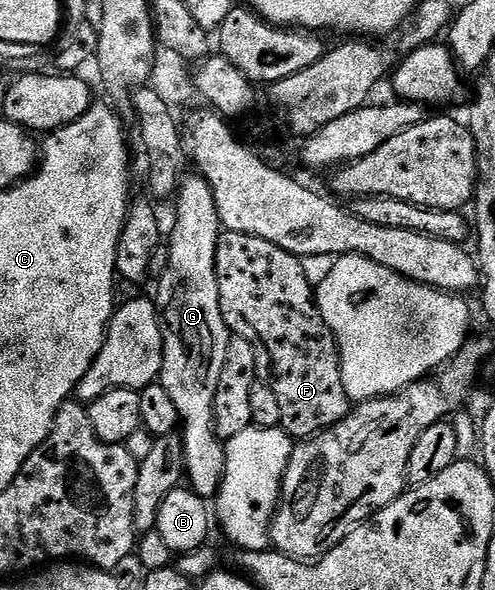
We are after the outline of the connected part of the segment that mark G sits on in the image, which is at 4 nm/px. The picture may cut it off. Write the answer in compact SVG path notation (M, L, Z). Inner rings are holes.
M189 173L182 178L175 196L176 203L173 232L167 235L169 259L160 272L161 280L155 294L163 333L163 365L159 382L163 389L167 389L171 401L175 401L175 409L179 409L181 414L188 486L209 501L221 488L225 472L225 443L217 438L217 421L213 412L219 373L223 373L231 338L219 305L217 280L217 242L223 228L219 209L215 209L215 193L211 193L211 185L207 185L201 175Z

